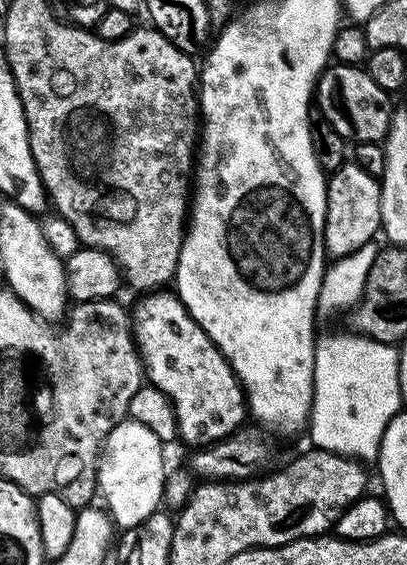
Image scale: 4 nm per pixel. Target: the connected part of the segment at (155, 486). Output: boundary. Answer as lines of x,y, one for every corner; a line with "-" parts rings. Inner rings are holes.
129,417
114,426
106,436
102,449
104,461
98,471
98,485
117,528
130,530
159,510
168,474
162,451
164,445
159,438

